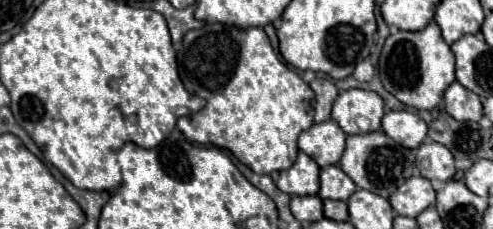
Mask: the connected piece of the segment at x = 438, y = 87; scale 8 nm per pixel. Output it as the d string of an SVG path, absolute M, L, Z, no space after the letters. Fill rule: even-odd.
M431 21L421 31L395 31L385 39L379 57L383 87L403 105L415 109L435 109L443 103L445 89L455 81L455 55L443 41L441 29Z

